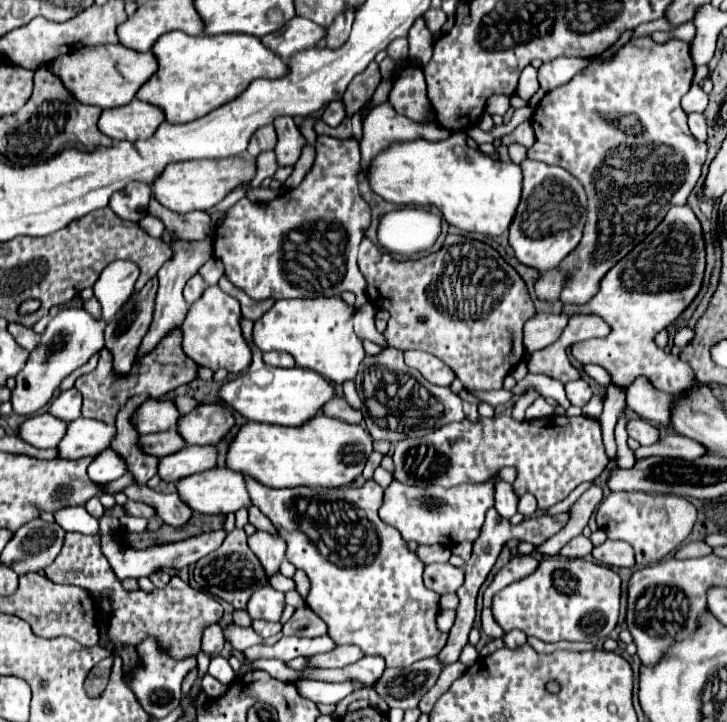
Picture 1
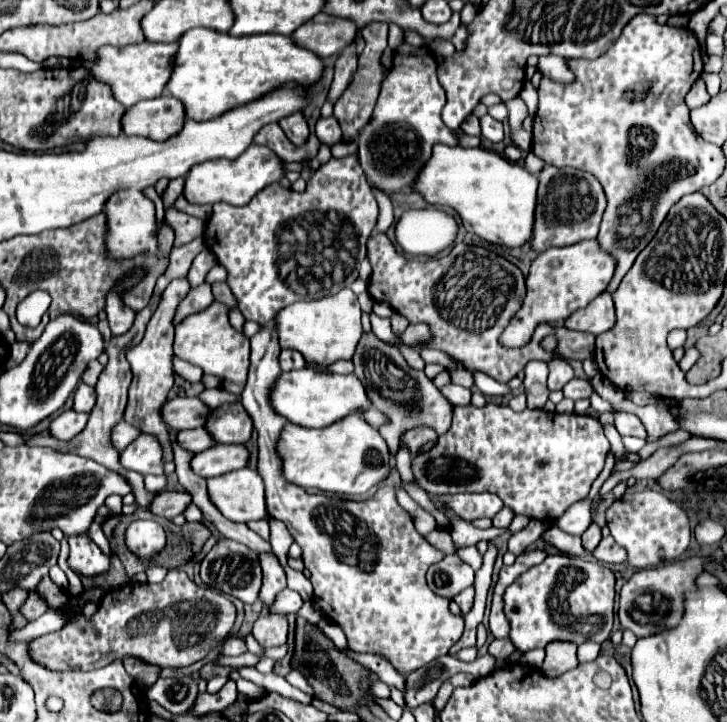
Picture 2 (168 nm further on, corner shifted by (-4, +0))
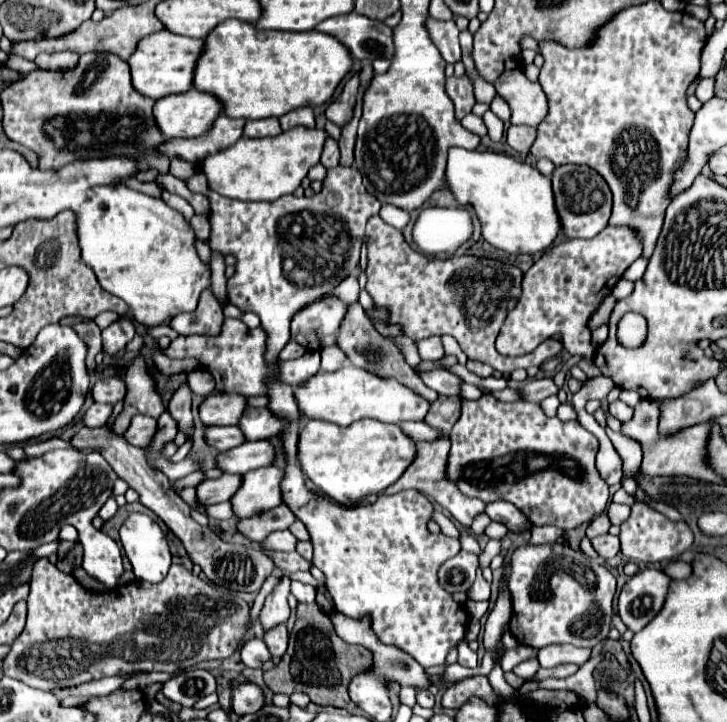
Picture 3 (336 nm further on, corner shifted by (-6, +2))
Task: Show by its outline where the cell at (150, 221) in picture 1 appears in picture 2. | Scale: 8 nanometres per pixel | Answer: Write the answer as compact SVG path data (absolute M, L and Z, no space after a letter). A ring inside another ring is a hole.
M176 178L170 180L164 194L162 195L162 200L165 209L173 206L177 198L182 194L184 186L184 178Z

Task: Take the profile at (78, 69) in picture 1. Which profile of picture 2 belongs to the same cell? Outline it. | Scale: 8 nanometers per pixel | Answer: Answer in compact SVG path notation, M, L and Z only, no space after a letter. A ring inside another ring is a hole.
M141 42L141 44L123 46L123 48L101 46L95 52L95 60L75 60L73 66L83 66L91 78L111 88L111 94L117 102L121 102L125 108L131 108L141 100L157 98L163 94L163 86L167 84L167 78L173 68L175 50L177 50L177 42L171 42L171 44Z

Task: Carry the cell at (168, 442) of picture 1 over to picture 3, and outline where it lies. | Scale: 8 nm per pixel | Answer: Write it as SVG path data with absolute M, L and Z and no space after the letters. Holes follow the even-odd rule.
M209 426L205 428L205 436L207 436L207 442L221 452L245 442L245 436L239 426Z

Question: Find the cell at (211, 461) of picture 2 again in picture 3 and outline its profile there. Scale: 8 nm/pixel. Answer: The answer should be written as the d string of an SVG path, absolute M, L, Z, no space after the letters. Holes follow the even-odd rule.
M269 440L245 442L229 452L221 452L219 468L231 474L245 474L257 468L271 466L275 462L275 448Z

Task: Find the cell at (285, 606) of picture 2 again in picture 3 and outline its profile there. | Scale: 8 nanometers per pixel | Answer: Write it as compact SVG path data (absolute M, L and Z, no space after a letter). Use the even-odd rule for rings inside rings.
M291 582L291 594L297 598L297 602L303 604L313 604L315 602L315 586L311 584L303 584L303 582Z

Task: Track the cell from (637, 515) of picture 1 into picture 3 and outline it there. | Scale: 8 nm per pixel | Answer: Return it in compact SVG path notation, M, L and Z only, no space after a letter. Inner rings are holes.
M635 502L631 506L631 516L621 524L621 552L633 562L665 562L673 556L685 552L693 544L693 532L685 522L671 522L661 512L653 510L643 502Z

